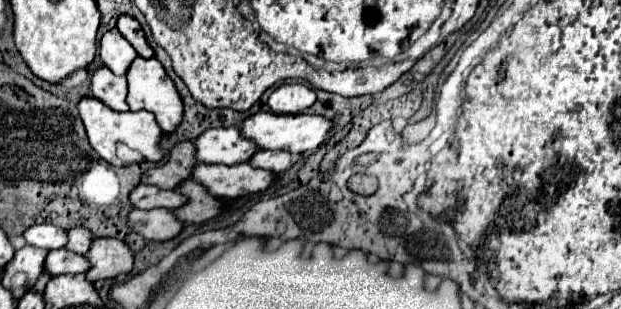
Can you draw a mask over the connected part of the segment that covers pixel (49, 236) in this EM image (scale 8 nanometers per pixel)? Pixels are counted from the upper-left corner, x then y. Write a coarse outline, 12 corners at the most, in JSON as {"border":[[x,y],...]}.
{"border":[[47,223],[29,227],[23,237],[29,245],[59,249],[67,231]]}

